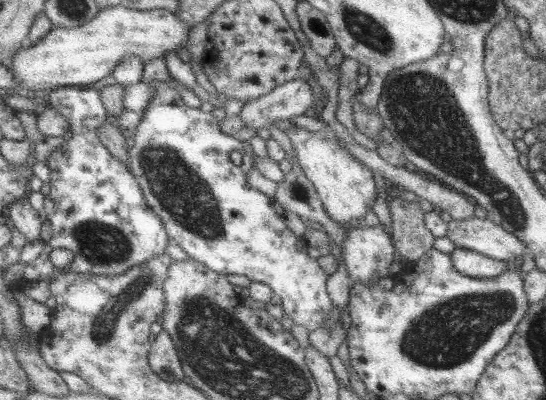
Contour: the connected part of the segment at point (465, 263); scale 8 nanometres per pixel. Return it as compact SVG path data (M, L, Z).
M455 248L451 253L452 264L461 275L472 278L495 277L507 271L504 261L485 257L482 253L470 249Z

